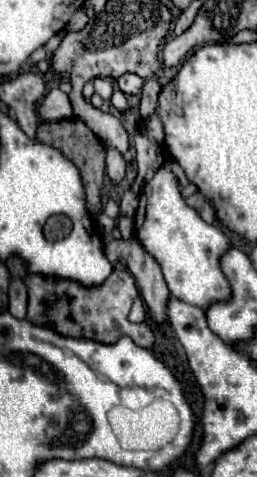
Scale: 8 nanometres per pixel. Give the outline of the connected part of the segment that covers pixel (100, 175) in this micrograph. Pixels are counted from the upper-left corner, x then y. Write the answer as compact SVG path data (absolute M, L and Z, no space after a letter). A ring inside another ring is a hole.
M78 118L60 120L60 122L44 122L44 124L40 124L36 128L36 138L46 142L46 144L50 144L50 146L60 148L80 168L80 174L82 174L82 180L84 180L84 188L86 188L88 210L90 210L90 214L94 214L96 210L100 212L102 210L100 188L102 188L102 182L104 182L104 158L106 158L102 140Z

